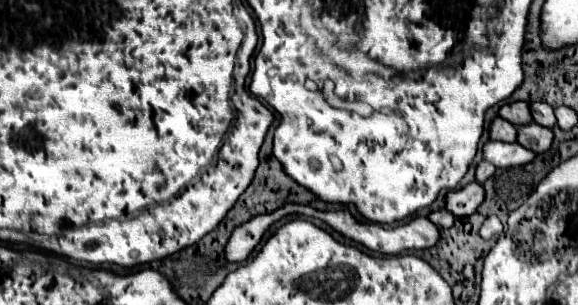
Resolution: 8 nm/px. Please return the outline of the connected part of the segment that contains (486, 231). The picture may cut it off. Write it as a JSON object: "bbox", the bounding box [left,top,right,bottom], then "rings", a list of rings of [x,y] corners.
{"bbox":[480,216,502,238],"rings":[[[488,216],[480,228],[482,238],[492,238],[496,234],[502,234],[502,222],[498,216]]]}

